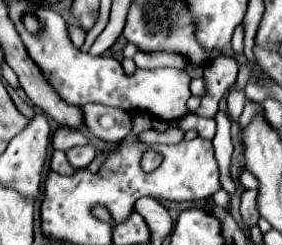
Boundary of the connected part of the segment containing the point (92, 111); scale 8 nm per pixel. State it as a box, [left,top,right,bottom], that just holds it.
[83,104,127,142]

